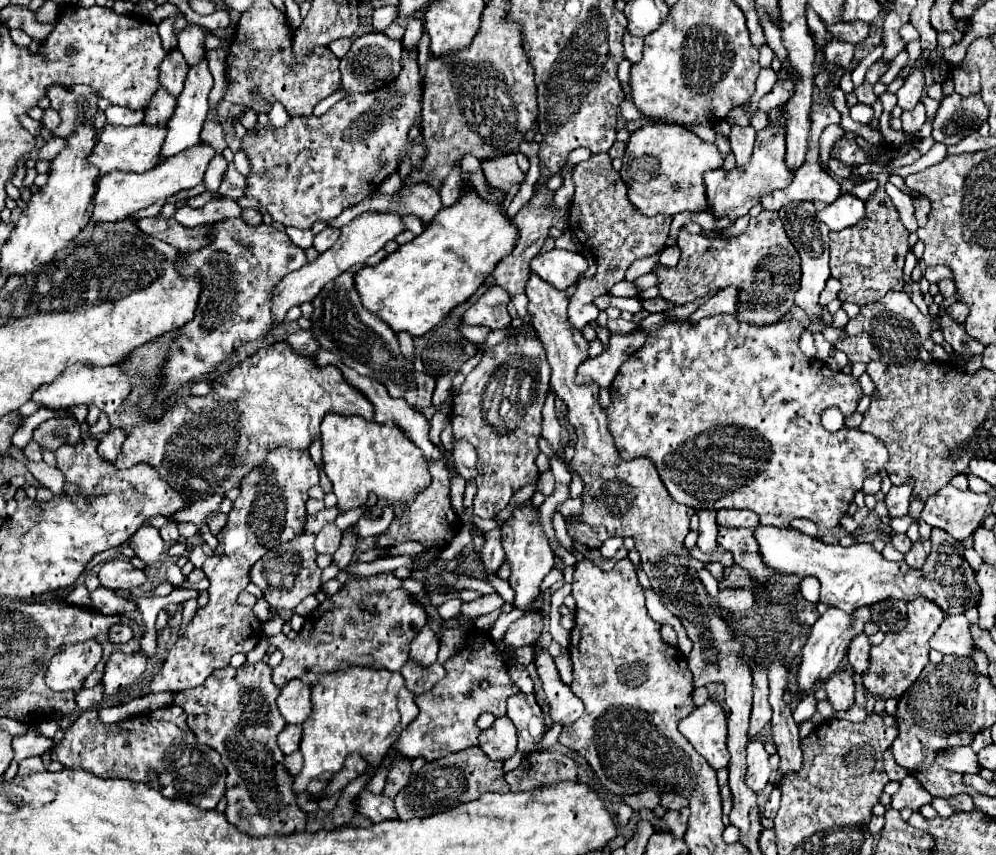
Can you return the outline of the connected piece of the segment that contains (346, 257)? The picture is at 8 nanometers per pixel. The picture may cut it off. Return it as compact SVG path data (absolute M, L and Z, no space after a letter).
M366 211L360 217L352 219L348 225L342 227L340 239L322 255L318 255L316 261L306 263L302 269L288 273L274 289L272 289L272 329L278 327L278 317L284 317L290 307L302 305L306 301L312 301L322 287L336 279L340 273L348 271L352 265L364 265L370 255L374 255L378 249L382 249L388 241L396 239L400 233L404 233L406 227L402 223L402 217L392 211Z

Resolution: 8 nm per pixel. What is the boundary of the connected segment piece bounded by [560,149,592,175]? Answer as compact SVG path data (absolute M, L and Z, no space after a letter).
M574 149L574 151L570 153L570 159L568 159L568 163L566 163L566 165L564 165L564 169L560 171L560 175L564 175L566 171L570 171L570 167L572 167L572 165L578 165L578 163L586 161L586 157L590 159L590 155L592 155L592 153L590 153L588 149Z

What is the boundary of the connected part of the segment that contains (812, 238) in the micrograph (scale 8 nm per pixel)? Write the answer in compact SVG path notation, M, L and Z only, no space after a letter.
M800 201L800 203L788 203L784 205L780 211L780 219L784 223L784 229L786 229L786 235L790 237L792 245L798 249L798 255L802 259L802 277L800 277L800 289L796 291L794 295L794 303L798 307L802 307L808 317L816 323L820 323L820 315L822 315L822 309L818 305L818 295L820 291L824 289L828 277L830 277L830 269L828 269L828 261L830 261L830 251L828 251L828 243L830 243L830 237L828 237L828 227L816 219L816 209L810 201Z

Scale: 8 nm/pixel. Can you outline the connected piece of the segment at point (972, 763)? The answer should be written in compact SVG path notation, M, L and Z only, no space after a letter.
M952 747L936 757L938 765L956 773L980 773L980 763L970 747Z

